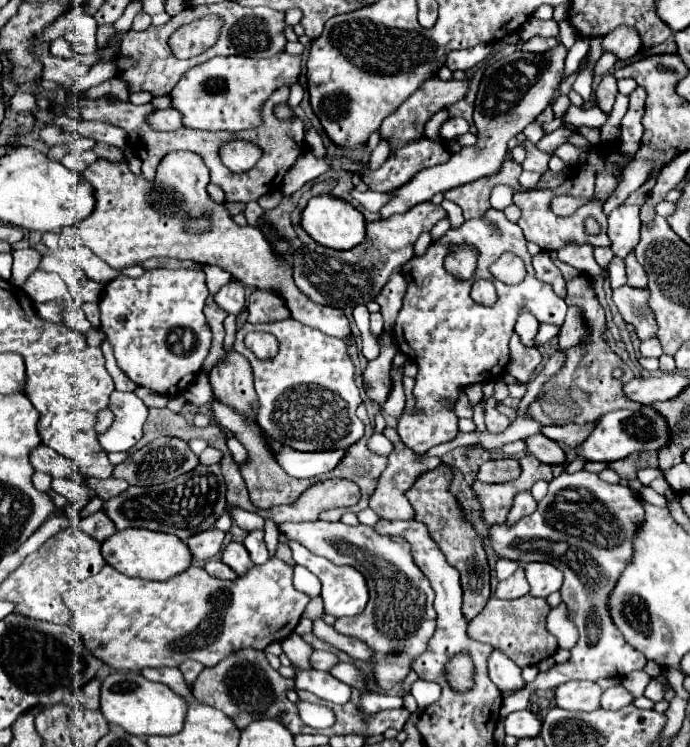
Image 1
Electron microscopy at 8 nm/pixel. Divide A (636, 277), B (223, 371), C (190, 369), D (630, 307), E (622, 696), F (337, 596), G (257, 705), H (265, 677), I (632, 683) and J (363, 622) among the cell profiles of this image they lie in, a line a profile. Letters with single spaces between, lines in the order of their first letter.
A
B
C
D
E
F
G H
I
J

